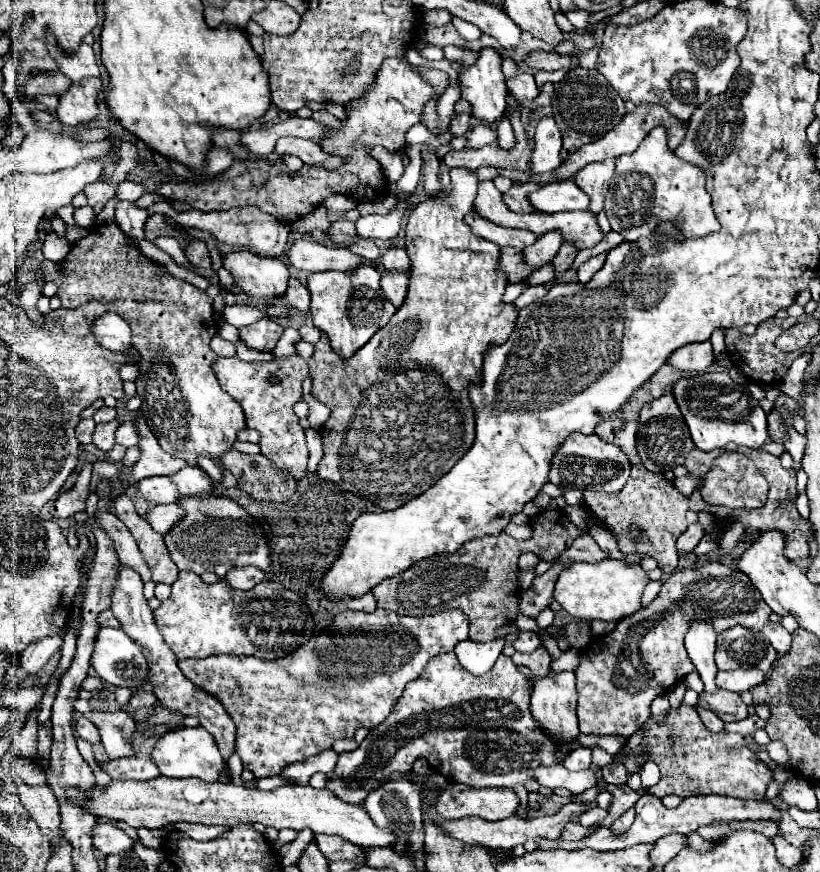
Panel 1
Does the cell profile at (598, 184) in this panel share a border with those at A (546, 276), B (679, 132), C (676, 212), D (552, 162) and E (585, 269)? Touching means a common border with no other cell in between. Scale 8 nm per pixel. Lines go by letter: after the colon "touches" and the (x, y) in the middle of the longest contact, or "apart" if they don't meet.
A: apart
B: touches (592, 162)
C: touches (610, 183)
D: apart
E: apart

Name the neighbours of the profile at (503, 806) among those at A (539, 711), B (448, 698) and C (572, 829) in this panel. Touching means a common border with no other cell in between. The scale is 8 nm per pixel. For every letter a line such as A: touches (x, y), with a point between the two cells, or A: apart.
A: apart
B: touches (491, 787)
C: apart

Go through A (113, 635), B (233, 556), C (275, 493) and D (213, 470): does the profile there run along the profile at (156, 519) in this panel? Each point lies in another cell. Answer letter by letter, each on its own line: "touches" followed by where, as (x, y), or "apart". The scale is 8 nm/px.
A: apart
B: touches (181, 521)
C: apart
D: apart

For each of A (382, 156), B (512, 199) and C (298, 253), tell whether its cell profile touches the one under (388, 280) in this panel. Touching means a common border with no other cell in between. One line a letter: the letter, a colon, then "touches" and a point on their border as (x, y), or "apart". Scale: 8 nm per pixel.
A: apart
B: apart
C: apart

